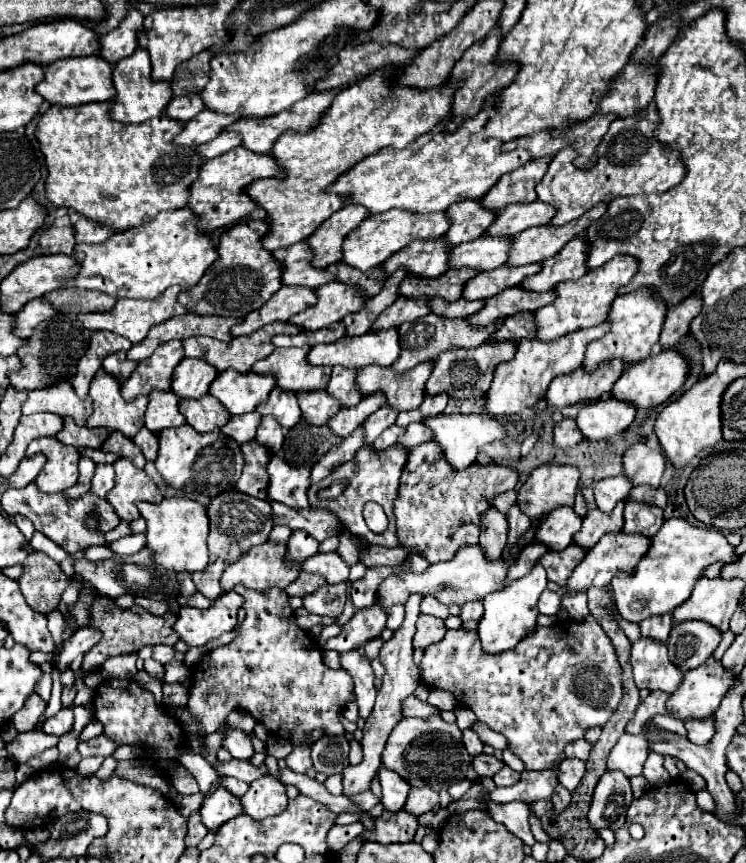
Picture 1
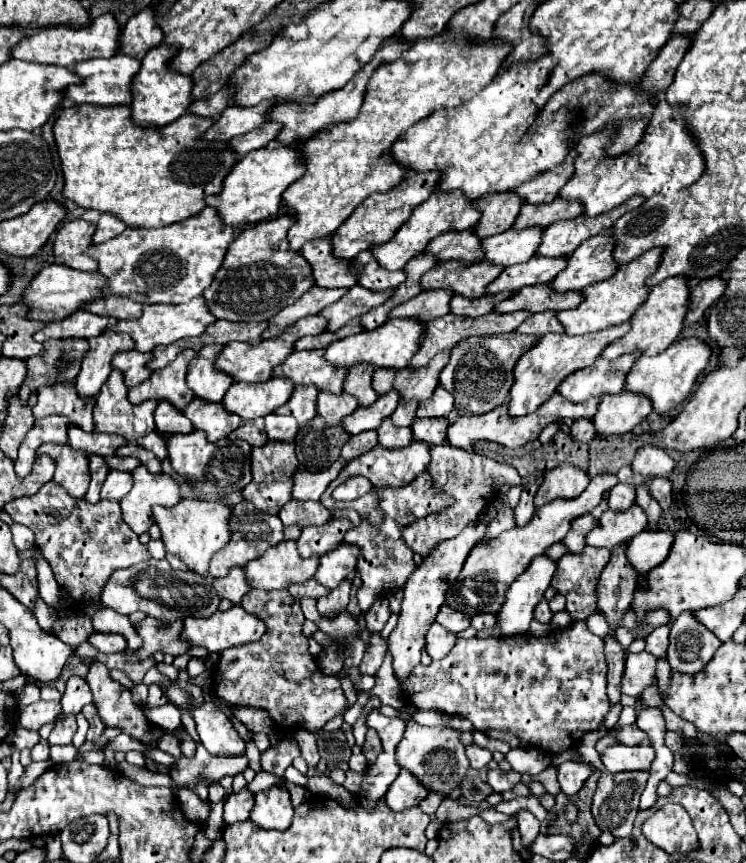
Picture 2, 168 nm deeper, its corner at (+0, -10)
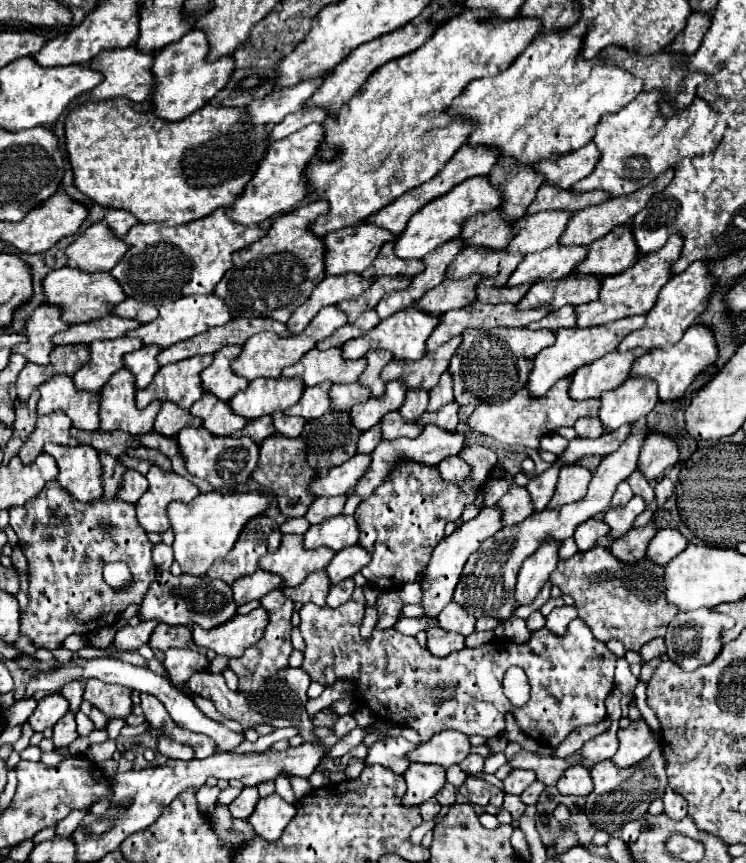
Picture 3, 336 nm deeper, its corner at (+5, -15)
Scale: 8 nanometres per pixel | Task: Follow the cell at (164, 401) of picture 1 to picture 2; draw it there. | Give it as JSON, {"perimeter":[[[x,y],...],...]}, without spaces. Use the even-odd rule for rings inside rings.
{"perimeter":[[[159,402],[155,410],[155,430],[163,436],[171,434],[189,434],[193,430],[191,422],[169,402]]]}

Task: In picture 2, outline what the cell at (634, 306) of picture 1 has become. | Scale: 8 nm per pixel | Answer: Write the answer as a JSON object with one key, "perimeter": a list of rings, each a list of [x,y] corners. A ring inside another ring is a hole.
{"perimeter":[[[667,278],[663,284],[653,286],[649,296],[647,296],[647,302],[643,302],[639,306],[639,310],[631,316],[631,330],[623,338],[609,344],[601,352],[601,358],[615,360],[615,358],[619,358],[623,354],[631,354],[631,352],[647,352],[649,356],[663,352],[681,334],[687,302],[689,302],[689,290],[687,290],[687,284],[685,284],[685,278]]]}

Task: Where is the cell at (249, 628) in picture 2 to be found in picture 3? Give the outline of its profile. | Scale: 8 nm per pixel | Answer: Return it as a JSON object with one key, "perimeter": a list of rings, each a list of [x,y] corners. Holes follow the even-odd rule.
{"perimeter":[[[258,607],[248,615],[236,615],[230,623],[214,627],[210,631],[202,627],[192,627],[192,637],[198,647],[216,651],[216,655],[240,657],[248,647],[260,641],[268,625],[268,613]]]}

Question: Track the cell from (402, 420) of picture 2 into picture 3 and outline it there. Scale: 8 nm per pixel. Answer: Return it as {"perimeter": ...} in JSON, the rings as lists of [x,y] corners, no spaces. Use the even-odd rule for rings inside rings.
{"perimeter":[[[410,389],[406,393],[406,401],[404,405],[400,407],[400,413],[406,421],[416,421],[428,407],[428,399],[430,399],[430,393],[426,389]]]}

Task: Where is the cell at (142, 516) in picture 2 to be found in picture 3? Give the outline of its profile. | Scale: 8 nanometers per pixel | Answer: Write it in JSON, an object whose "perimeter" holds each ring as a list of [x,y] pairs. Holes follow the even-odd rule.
{"perimeter":[[[152,467],[146,475],[150,487],[146,491],[146,495],[142,495],[142,499],[138,499],[136,503],[136,511],[138,511],[138,523],[146,529],[146,531],[156,531],[162,533],[166,529],[170,529],[170,519],[168,519],[168,503],[176,501],[176,499],[194,499],[200,495],[200,489],[196,485],[192,485],[188,479],[172,473],[172,471],[164,471],[160,467]]]}

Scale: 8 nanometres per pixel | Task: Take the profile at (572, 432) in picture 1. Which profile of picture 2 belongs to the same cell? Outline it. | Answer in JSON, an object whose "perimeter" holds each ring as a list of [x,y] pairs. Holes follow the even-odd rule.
{"perimeter":[[[579,418],[579,420],[575,420],[573,424],[571,424],[571,440],[575,440],[575,442],[591,442],[593,438],[595,438],[595,430],[593,430],[593,426],[591,426],[591,420],[587,420],[587,418]]]}

